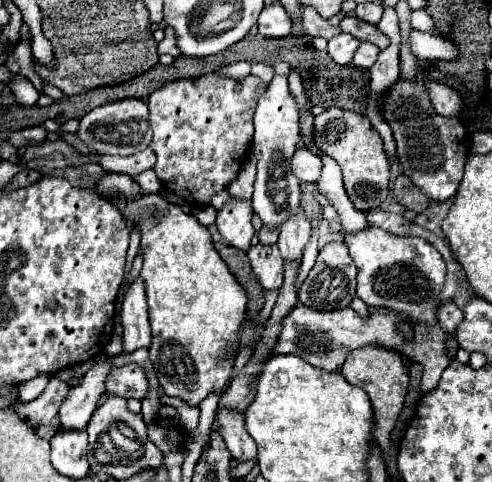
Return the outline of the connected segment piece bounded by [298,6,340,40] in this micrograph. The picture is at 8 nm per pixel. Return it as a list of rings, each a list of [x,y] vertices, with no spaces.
[[[300,6],[302,8],[302,14],[300,14],[300,28],[302,32],[308,36],[308,38],[314,38],[314,36],[322,36],[322,38],[330,38],[334,34],[340,32],[338,26],[330,26],[328,20],[324,20],[322,16],[318,16],[318,12],[314,12],[314,8],[310,6]]]

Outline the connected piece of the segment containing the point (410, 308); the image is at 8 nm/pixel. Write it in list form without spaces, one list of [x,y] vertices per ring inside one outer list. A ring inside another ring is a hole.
[[[370,226],[358,236],[344,236],[344,242],[348,244],[350,256],[354,258],[354,264],[358,268],[356,294],[370,308],[394,310],[414,320],[416,324],[424,324],[430,328],[438,324],[438,294],[442,292],[446,280],[446,264],[440,252],[430,242],[422,238],[396,236],[376,226]]]

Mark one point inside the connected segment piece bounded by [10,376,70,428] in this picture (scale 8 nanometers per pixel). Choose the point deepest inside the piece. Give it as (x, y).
(40, 411)

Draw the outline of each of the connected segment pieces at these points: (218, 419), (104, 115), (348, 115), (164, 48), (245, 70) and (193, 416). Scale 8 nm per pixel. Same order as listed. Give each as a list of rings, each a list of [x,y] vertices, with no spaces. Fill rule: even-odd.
[[[218,408],[214,414],[212,430],[216,430],[224,438],[228,450],[232,452],[232,456],[236,460],[240,460],[240,462],[256,460],[254,440],[244,428],[242,412],[238,412],[234,408]]]
[[[124,98],[124,100],[116,100],[116,102],[108,102],[104,106],[98,106],[80,118],[80,126],[78,126],[76,136],[86,146],[90,146],[90,150],[94,150],[98,154],[130,156],[132,152],[140,152],[152,140],[148,106],[140,98]]]
[[[328,108],[314,118],[312,142],[322,154],[334,158],[340,164],[344,174],[344,188],[358,210],[364,212],[370,208],[378,208],[386,200],[390,184],[388,158],[380,134],[372,128],[366,116],[342,108]]]
[[[164,32],[164,40],[158,44],[158,54],[172,54],[172,56],[178,56],[178,48],[174,44],[174,34],[170,32]]]
[[[234,62],[234,64],[228,64],[228,66],[220,68],[218,74],[228,76],[228,78],[234,78],[234,80],[246,78],[250,74],[250,64],[248,62]]]
[[[160,394],[160,402],[162,404],[170,404],[170,406],[174,406],[178,410],[180,422],[184,424],[184,428],[188,432],[198,428],[198,418],[200,418],[200,408],[198,406],[190,406],[186,400],[174,398],[174,396],[168,396],[168,394]]]

